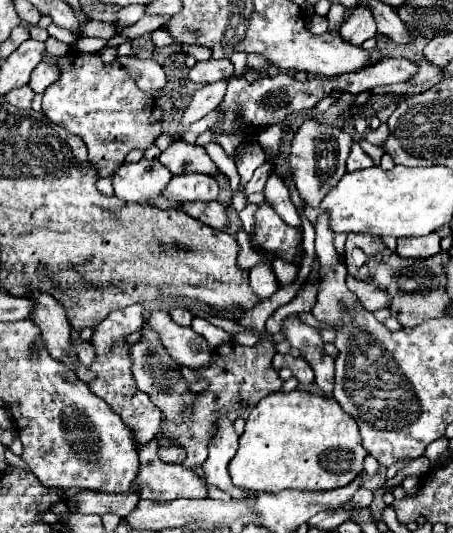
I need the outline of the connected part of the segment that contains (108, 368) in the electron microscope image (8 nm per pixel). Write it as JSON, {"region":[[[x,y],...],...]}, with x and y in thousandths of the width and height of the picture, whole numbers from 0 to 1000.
{"region":[[[296,570],[269,582],[252,582],[238,589],[234,600],[225,600],[199,634],[208,657],[212,657],[212,675],[199,683],[199,694],[208,698],[208,713],[194,720],[199,735],[221,743],[265,784],[269,792],[287,803],[287,818],[300,833],[322,833],[340,826],[340,818],[353,807],[358,792],[358,773],[331,754],[331,747],[305,732],[296,720],[291,705],[291,675],[287,675],[287,645],[278,642],[278,630],[291,623],[305,623],[318,612],[318,574]]]}

